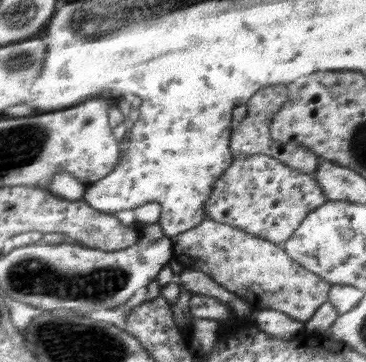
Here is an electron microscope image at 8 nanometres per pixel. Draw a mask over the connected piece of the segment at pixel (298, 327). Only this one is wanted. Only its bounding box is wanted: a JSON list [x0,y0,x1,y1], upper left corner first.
[253,309,305,339]

